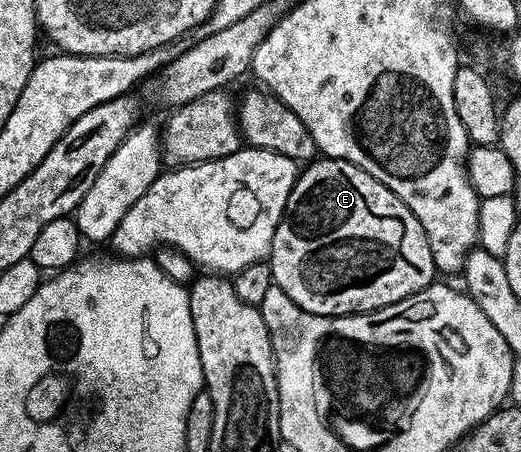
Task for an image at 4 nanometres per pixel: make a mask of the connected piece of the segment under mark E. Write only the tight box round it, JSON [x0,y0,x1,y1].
[267,158,437,316]

